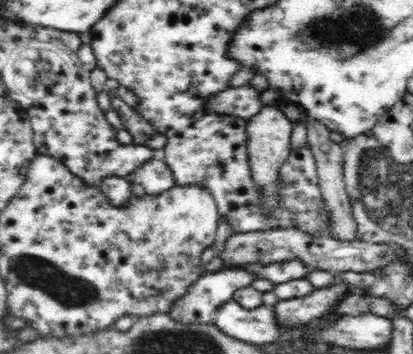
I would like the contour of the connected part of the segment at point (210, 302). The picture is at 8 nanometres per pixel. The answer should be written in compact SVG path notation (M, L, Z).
M225 268L221 271L206 272L204 276L200 276L198 280L194 280L194 282L190 284L188 290L186 290L186 294L178 298L179 300L173 305L168 315L170 315L171 319L178 322L208 324L213 312L216 312L216 310L226 304L226 302L232 301L232 296L234 296L236 290L251 286L254 280L258 280L258 275L246 271L246 269Z

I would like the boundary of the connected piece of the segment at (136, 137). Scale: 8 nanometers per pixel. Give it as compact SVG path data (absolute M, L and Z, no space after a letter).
M120 97L111 98L111 108L118 112L124 130L131 134L131 144L142 145L155 132L155 128L142 115L137 112L135 107L129 106Z

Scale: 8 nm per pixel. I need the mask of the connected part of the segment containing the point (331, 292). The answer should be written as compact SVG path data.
M336 278L338 283L329 287L314 289L312 293L300 298L280 300L273 306L278 327L298 328L323 318L350 295L347 283Z

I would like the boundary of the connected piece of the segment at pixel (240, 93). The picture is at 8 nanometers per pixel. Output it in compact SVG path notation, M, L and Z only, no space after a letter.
M248 84L241 87L230 87L213 94L210 100L204 102L204 108L206 112L234 115L248 120L258 114L263 107L260 94L260 91Z

